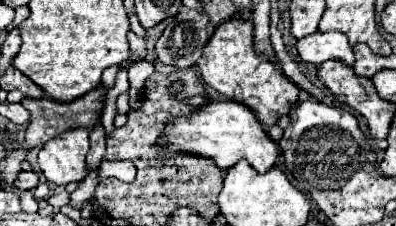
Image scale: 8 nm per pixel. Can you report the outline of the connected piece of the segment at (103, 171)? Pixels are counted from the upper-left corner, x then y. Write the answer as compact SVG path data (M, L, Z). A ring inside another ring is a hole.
M103 160L99 169L99 180L107 177L116 177L126 183L132 182L136 176L136 168L130 161L106 161Z

